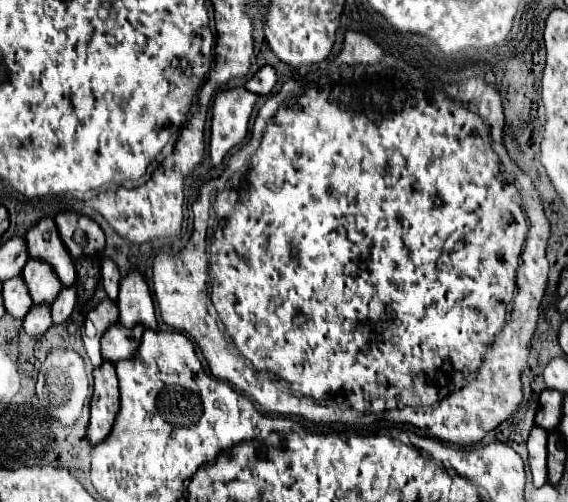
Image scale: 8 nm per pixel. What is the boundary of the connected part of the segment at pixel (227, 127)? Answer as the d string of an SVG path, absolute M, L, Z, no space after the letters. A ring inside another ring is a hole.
M245 88L223 90L221 94L217 94L213 104L209 142L209 156L215 166L221 166L225 154L245 140L247 124L255 108L255 102L257 96Z

